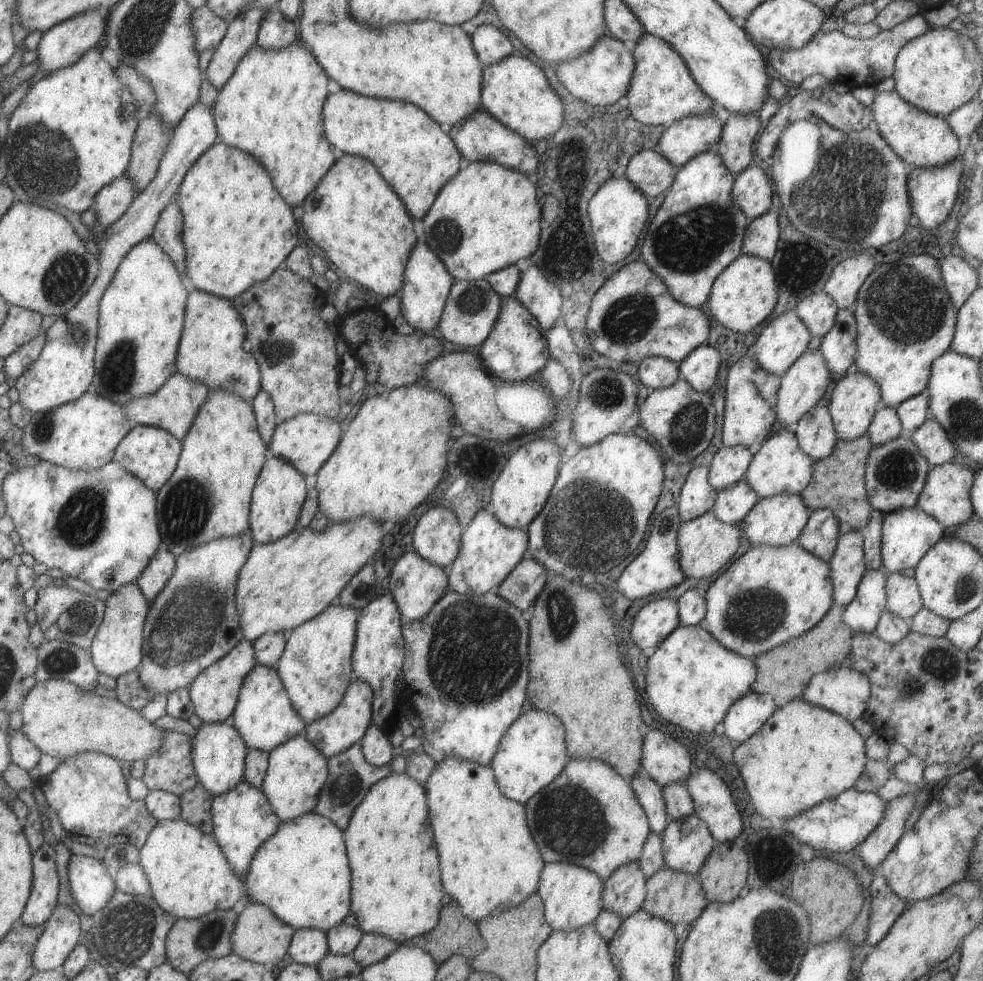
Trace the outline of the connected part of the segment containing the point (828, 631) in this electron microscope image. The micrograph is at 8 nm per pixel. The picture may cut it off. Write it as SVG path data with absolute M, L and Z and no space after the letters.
M832 603L815 626L753 658L756 677L749 690L770 694L776 708L782 707L790 700L801 699L802 692L815 673L839 667L843 658L849 654L853 632L842 621L843 611L844 606Z

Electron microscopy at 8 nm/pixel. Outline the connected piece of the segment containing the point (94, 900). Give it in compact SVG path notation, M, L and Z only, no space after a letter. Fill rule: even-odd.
M73 855L68 858L66 877L78 912L93 916L116 891L113 875L92 857Z

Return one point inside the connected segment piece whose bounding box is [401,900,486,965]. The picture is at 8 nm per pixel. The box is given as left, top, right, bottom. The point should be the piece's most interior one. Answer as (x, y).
(454, 934)

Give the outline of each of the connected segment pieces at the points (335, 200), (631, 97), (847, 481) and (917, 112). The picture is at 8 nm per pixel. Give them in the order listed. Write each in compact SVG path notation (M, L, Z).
M338 154L301 207L301 224L325 252L330 267L379 296L399 294L404 264L417 240L411 228L413 218L371 162L359 155Z
M644 32L630 49L634 67L623 101L637 122L667 128L672 122L685 118L687 115L700 115L715 111L714 102L698 87L685 61L669 43Z
M866 432L850 441L838 438L831 454L812 462L811 480L798 494L810 512L829 509L843 528L853 531L859 531L868 523L873 509L866 497L864 470L872 447Z
M893 88L890 91L876 91L871 109L879 134L893 149L893 152L913 167L934 167L959 156L958 136L950 129L944 117L929 114L905 102Z

